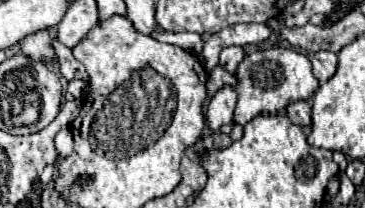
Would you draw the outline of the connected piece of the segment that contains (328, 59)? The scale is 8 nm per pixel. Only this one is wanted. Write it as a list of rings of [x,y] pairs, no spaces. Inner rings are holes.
[[[317,51],[309,53],[309,59],[313,63],[313,75],[319,79],[319,83],[325,83],[335,75],[337,71],[337,55],[331,51]]]

